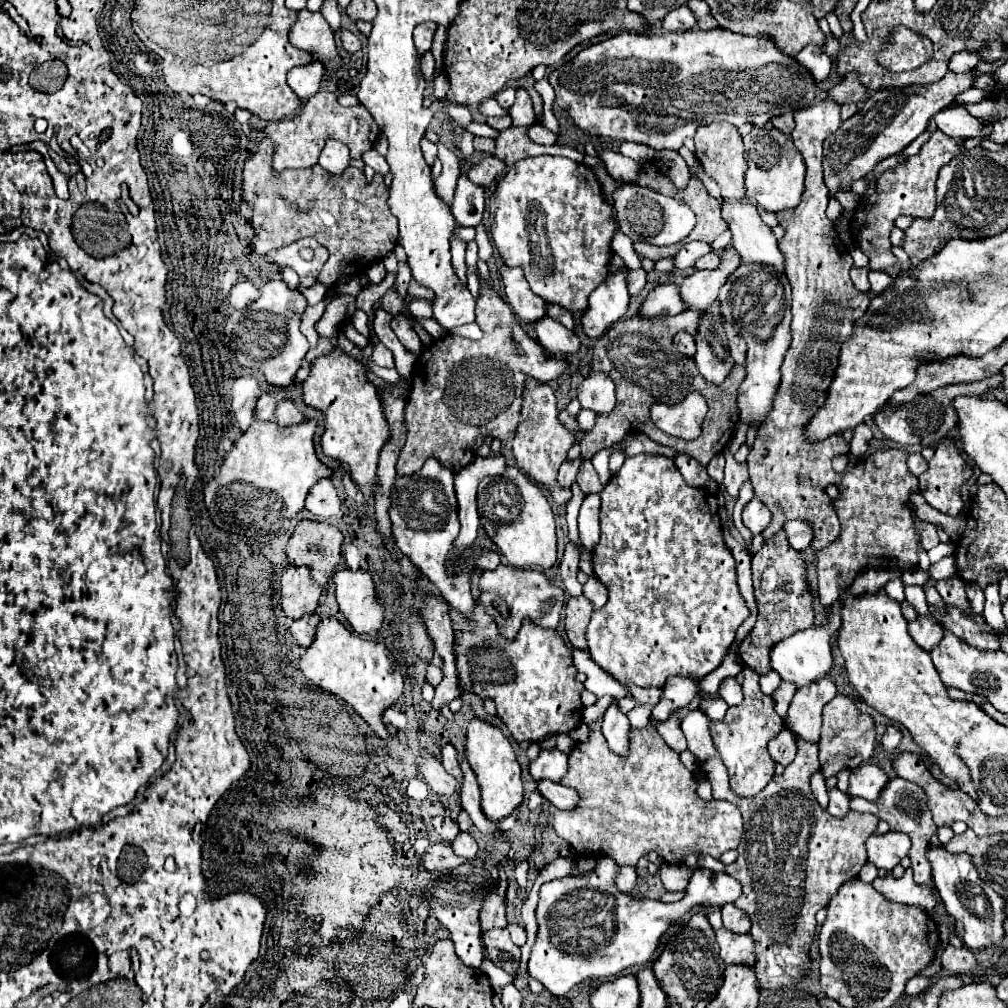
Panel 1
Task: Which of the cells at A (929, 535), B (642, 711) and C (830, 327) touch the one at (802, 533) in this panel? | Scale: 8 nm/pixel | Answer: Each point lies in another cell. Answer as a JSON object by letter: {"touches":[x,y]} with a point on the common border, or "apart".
{"A":"apart","B":"apart","C":{"touches":[804,521]}}

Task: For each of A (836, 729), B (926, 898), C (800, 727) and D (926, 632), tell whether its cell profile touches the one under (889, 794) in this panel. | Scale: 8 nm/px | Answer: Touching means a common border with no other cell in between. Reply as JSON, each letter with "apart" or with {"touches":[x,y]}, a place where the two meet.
{"A":"apart","B":{"touches":[914,880]},"C":"apart","D":"apart"}

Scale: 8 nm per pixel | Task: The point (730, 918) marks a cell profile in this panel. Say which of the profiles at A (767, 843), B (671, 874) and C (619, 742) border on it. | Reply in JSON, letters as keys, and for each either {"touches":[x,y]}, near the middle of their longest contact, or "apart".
{"A":{"touches":[745,914]},"B":"apart","C":"apart"}

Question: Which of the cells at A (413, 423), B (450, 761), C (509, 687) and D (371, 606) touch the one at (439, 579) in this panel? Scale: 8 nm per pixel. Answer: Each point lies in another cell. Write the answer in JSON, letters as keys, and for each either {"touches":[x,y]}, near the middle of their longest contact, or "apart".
{"A":{"touches":[423,465]},"B":"apart","C":{"touches":[462,614]},"D":"apart"}

